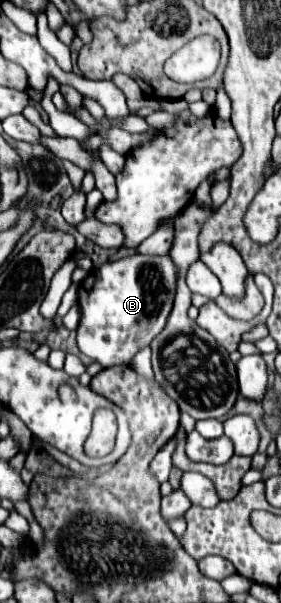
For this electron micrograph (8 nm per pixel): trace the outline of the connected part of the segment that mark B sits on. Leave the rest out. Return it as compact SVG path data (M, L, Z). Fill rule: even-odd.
M134 253L90 271L78 285L80 325L76 343L80 353L102 367L130 365L132 357L164 329L174 303L174 289L174 263L168 255L146 257Z

